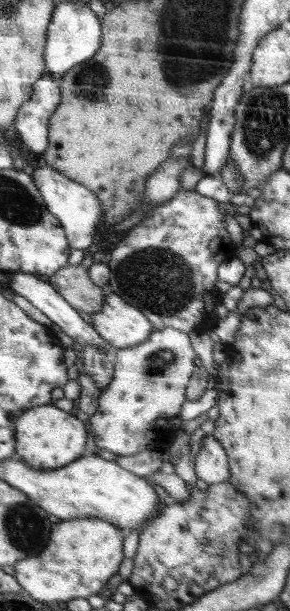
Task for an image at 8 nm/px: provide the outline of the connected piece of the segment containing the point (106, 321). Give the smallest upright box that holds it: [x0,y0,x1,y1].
[93,292,154,347]

